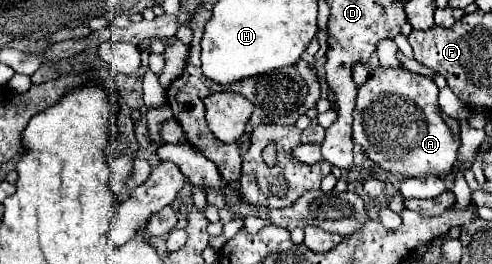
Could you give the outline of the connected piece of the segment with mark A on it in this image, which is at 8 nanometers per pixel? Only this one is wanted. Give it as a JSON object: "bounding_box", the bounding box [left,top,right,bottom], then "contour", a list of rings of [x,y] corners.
{"bounding_box":[353,69,459,177],"contour":[[[375,69],[367,83],[359,87],[357,91],[357,103],[353,109],[353,141],[357,141],[363,149],[363,153],[377,163],[381,169],[391,171],[401,177],[421,177],[421,175],[435,175],[435,177],[447,177],[457,161],[459,153],[459,141],[453,139],[449,127],[439,115],[439,103],[437,103],[439,89],[437,85],[423,75],[403,71],[403,69]]]}

